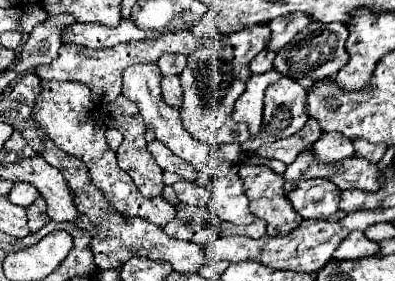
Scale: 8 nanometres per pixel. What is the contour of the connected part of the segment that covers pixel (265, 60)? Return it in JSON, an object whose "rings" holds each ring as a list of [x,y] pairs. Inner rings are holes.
{"rings":[[[262,51],[262,53],[258,53],[258,55],[250,61],[250,71],[252,71],[252,73],[264,73],[264,71],[274,69],[274,65],[272,65],[274,57],[276,57],[274,51]]]}

